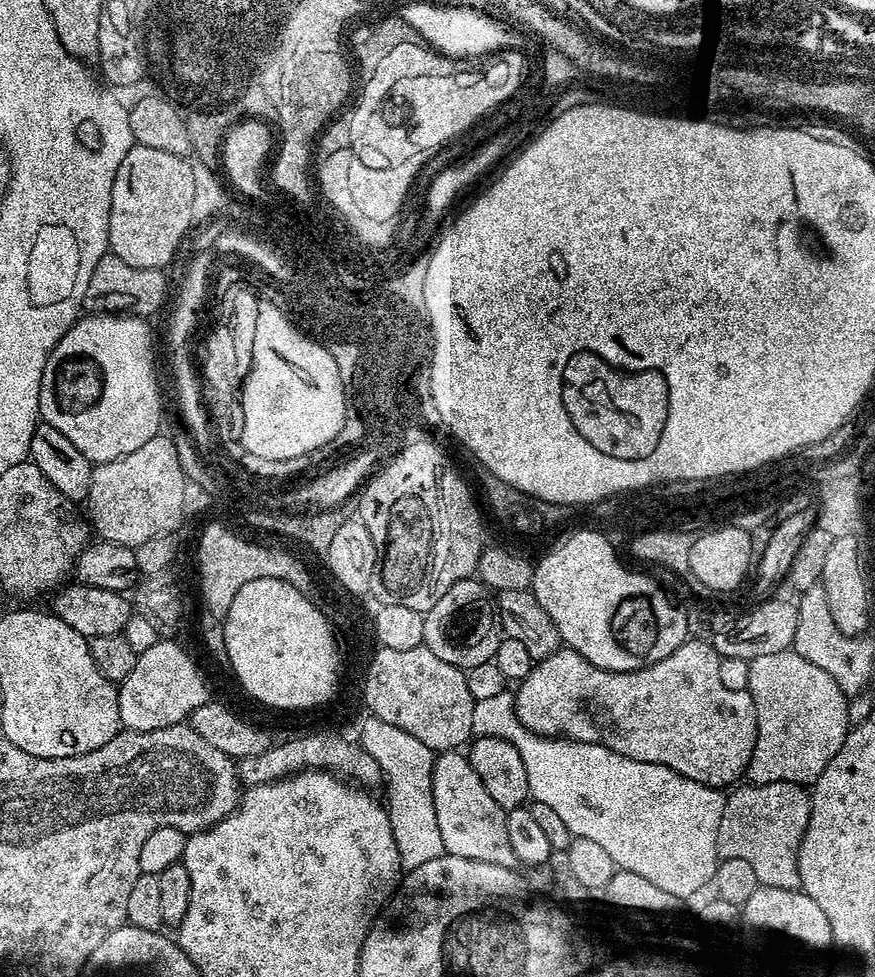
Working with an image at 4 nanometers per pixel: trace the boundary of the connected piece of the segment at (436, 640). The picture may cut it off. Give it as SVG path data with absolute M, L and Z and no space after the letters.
M469 578L448 585L442 598L424 613L424 642L442 662L465 670L495 660L502 639L502 629L493 597L479 579Z

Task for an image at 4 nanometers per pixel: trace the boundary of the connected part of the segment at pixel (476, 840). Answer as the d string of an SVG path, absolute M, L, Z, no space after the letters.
M463 751L442 752L433 759L432 797L447 855L474 858L503 868L512 868L517 863L514 850L510 850L510 838L506 838L506 810L490 798L482 778L474 774L474 766L470 766Z

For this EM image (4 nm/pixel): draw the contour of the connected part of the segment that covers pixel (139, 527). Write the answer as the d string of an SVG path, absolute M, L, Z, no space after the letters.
M167 434L150 438L122 458L95 465L86 501L95 535L135 549L158 534L175 533L184 516L184 484L185 471L179 464L176 441Z

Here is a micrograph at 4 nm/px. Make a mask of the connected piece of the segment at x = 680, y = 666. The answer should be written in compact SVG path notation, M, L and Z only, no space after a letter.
M695 638L685 640L682 646L678 646L678 650L674 650L674 654L662 658L662 662L654 662L649 668L639 668L638 670L630 670L629 672L602 670L598 666L594 666L586 658L582 658L582 654L578 654L574 649L562 646L554 654L547 656L545 660L533 663L528 677L525 680L519 681L517 688L520 689L515 689L514 692L516 716L524 728L528 728L529 731L535 732L538 736L577 740L578 742L586 742L587 744L601 744L618 754L622 754L626 758L634 758L638 762L661 764L678 774L682 774L686 778L694 778L694 782L702 782L711 788L724 790L729 786L735 785L747 773L748 763L756 745L756 711L754 710L752 696L747 690L743 687L731 688L724 681L724 676L720 673L720 664L722 665L722 658L716 653L711 643L707 640L698 640Z

